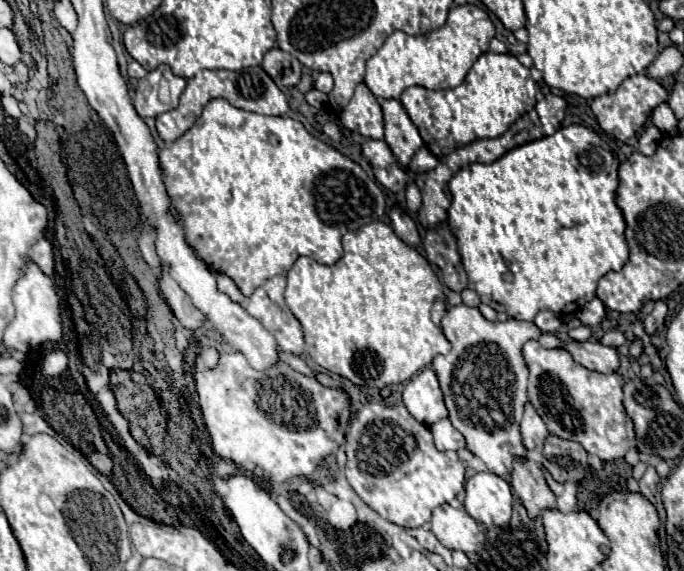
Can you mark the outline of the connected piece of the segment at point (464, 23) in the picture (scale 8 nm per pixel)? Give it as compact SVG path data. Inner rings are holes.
M465 4L453 6L447 16L447 24L423 36L409 36L405 32L393 32L375 56L367 60L365 86L377 98L399 100L401 92L411 86L423 86L429 90L455 88L463 82L473 62L487 52L489 40L495 36L495 26L485 10Z

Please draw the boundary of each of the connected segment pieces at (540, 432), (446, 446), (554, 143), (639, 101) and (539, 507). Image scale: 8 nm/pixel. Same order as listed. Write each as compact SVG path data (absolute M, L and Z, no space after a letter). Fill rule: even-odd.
M529 402L525 404L525 414L521 420L521 436L523 436L523 444L529 452L541 448L549 436L549 430L543 426L543 420L539 418L539 414L535 414L535 410L531 410Z
M449 418L439 420L435 426L431 426L431 434L435 438L437 450L459 450L459 448L465 446L463 434L459 434L453 428L453 424L449 422Z
M573 124L567 128L559 128L553 136L541 138L539 142L529 142L527 146L519 146L519 150L511 150L511 154L505 154L503 158L499 158L499 162L471 164L471 166L459 170L451 178L449 190L451 190L453 198L451 198L451 208L449 208L449 226L455 232L457 242L459 242L459 254L461 254L463 266L469 276L469 288L479 294L483 304L491 306L497 312L507 312L515 320L533 322L533 318L539 310L553 310L557 314L573 314L597 296L595 290L597 290L599 278L611 270L621 270L629 258L629 250L627 250L627 242L625 242L623 214L615 206L617 166L619 164L617 164L615 156L611 154L607 142L603 142L593 130Z
M635 74L635 76L627 78L613 94L605 94L605 96L595 98L591 104L591 110L597 116L597 122L605 132L609 132L617 140L625 142L643 128L643 124L647 122L653 108L659 106L661 102L667 102L665 88L661 84L657 84L655 80L647 78L645 74Z
M531 460L515 462L511 474L511 486L519 496L519 500L523 502L531 520L541 516L545 510L557 508L555 494L549 490L543 472Z

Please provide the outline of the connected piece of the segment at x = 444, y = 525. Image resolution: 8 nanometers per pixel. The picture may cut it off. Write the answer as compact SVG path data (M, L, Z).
M449 504L433 510L431 532L449 550L461 550L465 554L479 552L485 546L485 534L479 524L461 508Z

